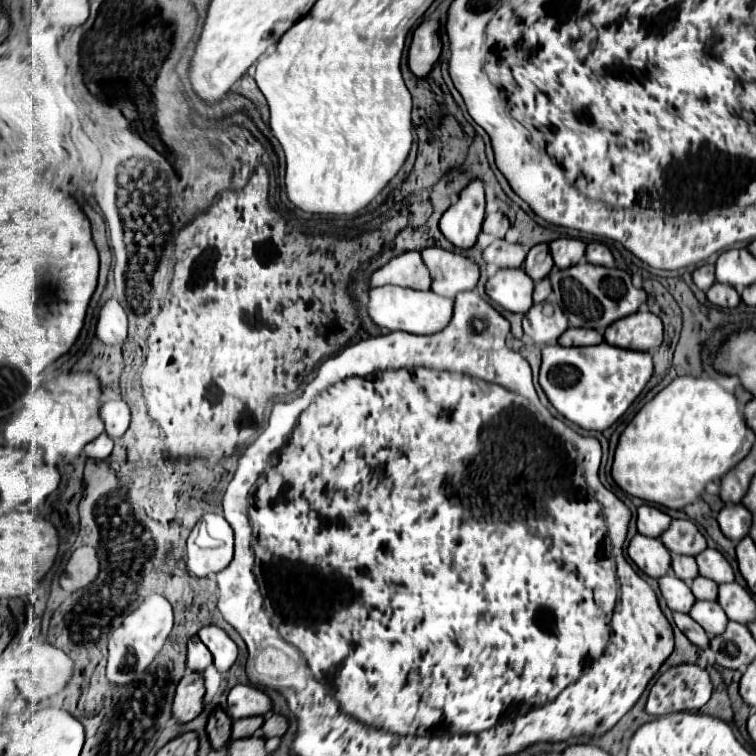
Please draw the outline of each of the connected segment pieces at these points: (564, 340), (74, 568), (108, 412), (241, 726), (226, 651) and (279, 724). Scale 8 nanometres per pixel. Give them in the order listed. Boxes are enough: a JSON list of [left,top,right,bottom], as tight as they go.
[[557,327,603,347],[59,547,99,591],[99,401,129,439],[231,715,265,739],[199,625,237,671],[261,715,287,739]]

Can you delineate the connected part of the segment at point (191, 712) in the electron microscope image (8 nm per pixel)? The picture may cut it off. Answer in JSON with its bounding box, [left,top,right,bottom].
[173,671,205,725]

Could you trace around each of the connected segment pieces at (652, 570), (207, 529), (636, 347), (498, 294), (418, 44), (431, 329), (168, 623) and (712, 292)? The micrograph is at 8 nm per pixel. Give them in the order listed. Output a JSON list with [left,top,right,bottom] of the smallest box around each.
[[627,535,671,579],[187,513,233,577],[605,311,663,351],[485,269,533,313],[409,17,441,77],[367,285,453,335],[107,595,173,685],[707,283,741,309]]

